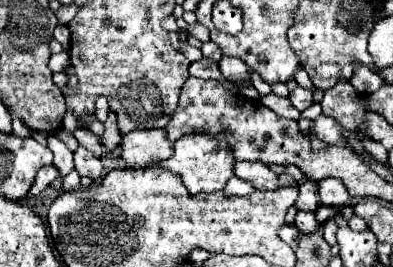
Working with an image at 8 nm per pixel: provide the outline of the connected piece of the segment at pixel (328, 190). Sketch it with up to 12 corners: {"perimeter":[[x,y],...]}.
{"perimeter":[[319,181],[323,205],[343,207],[349,193],[341,181]]}

